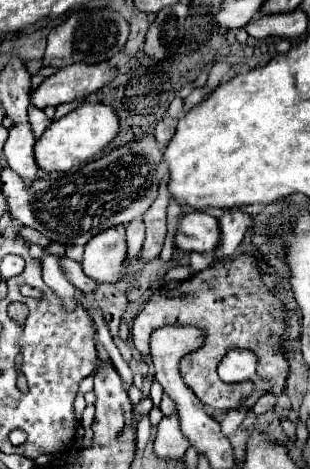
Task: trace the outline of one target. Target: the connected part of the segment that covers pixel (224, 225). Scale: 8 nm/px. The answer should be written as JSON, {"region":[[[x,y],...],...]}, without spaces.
{"region":[[[225,209],[219,217],[219,229],[223,233],[223,241],[219,241],[219,253],[215,253],[217,259],[231,257],[237,249],[237,245],[243,241],[243,233],[251,225],[251,217],[239,209]]]}

